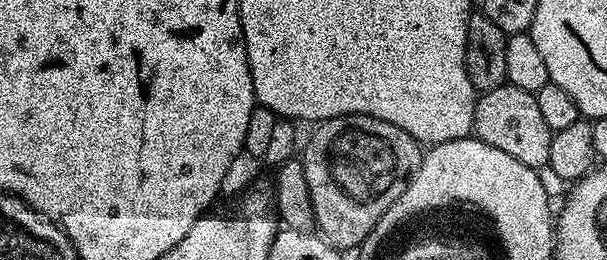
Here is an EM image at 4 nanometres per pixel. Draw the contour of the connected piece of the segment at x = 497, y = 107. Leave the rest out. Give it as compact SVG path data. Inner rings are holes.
M508 84L484 91L475 104L475 120L473 134L491 148L499 148L499 152L507 152L507 156L515 156L519 164L527 164L533 170L540 170L549 165L551 156L551 140L555 131L547 128L537 103L537 95L523 92L523 88L515 88Z

